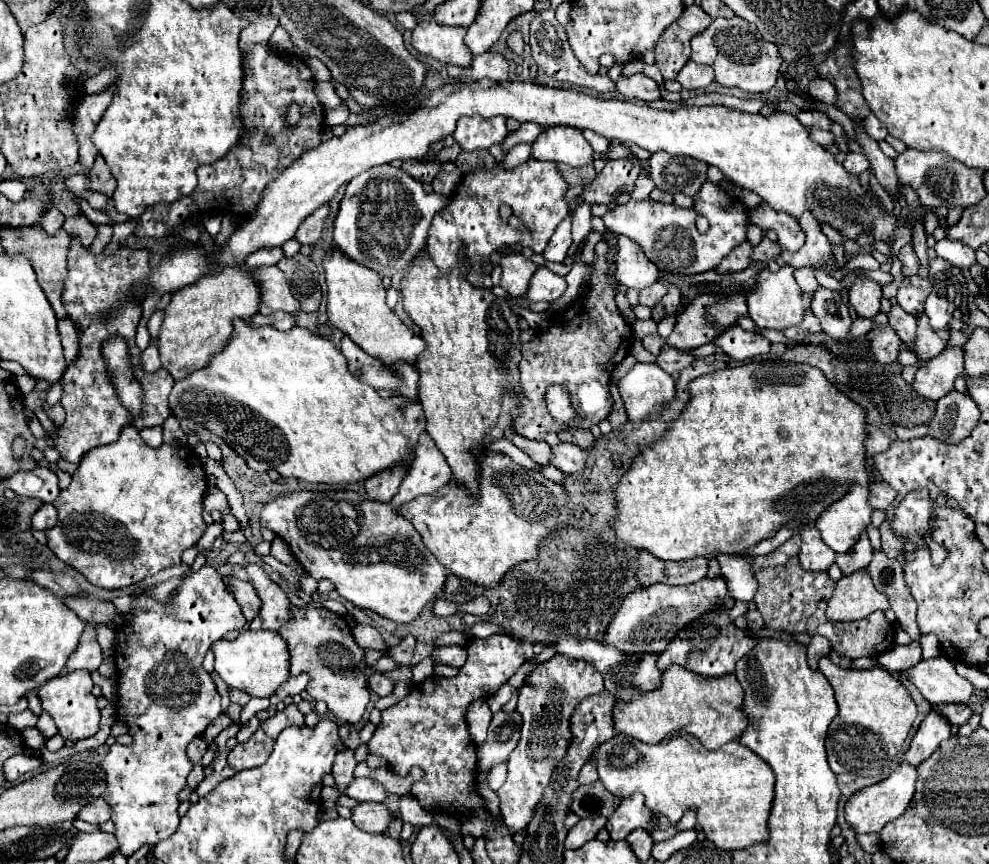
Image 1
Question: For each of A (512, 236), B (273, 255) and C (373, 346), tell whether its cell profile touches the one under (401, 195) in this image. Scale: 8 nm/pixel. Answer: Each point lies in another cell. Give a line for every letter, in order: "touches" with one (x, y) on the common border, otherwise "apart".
A: touches (433, 217)
B: apart
C: touches (356, 262)

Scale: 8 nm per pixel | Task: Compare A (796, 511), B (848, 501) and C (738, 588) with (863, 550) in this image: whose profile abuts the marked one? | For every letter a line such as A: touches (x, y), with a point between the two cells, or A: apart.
A: apart
B: touches (853, 545)
C: apart

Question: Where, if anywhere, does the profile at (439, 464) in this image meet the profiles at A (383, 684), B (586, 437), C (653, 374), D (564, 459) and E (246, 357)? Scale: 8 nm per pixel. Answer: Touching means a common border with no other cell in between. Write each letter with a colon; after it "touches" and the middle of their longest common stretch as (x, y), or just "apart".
A: apart
B: apart
C: apart
D: apart
E: touches (414, 447)

